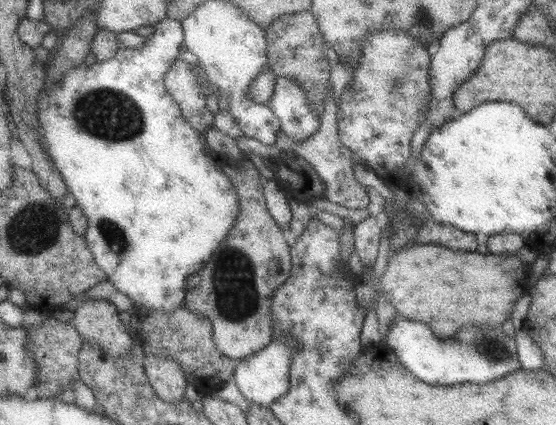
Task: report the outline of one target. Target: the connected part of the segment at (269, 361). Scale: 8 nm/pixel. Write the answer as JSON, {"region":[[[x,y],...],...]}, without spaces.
{"region":[[[281,333],[281,337],[272,339],[264,349],[241,359],[232,380],[241,396],[249,403],[268,408],[275,399],[284,395],[289,387],[289,357],[296,348],[297,341],[289,333]]]}

